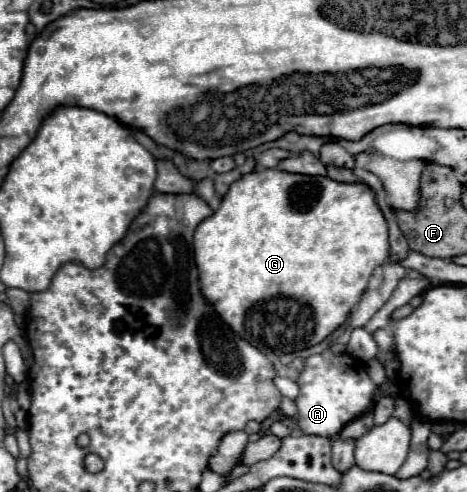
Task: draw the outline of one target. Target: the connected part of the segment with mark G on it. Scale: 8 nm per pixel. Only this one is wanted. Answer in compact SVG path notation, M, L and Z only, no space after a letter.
M278 167L274 169L264 169L264 171L252 171L238 179L236 183L230 185L230 191L222 199L218 211L210 217L204 219L194 233L194 259L200 271L200 287L204 297L214 305L216 313L246 341L254 341L254 347L262 349L266 355L282 355L282 353L294 353L306 347L312 347L326 339L334 329L338 329L346 317L350 315L350 309L360 301L368 279L376 267L380 267L388 259L388 225L386 219L376 203L374 191L366 183L338 183L330 177L318 177L318 175L298 175L298 173L288 173Z

